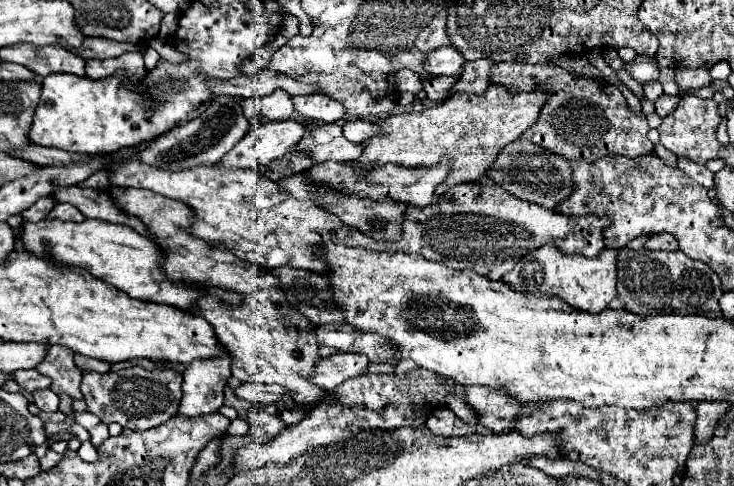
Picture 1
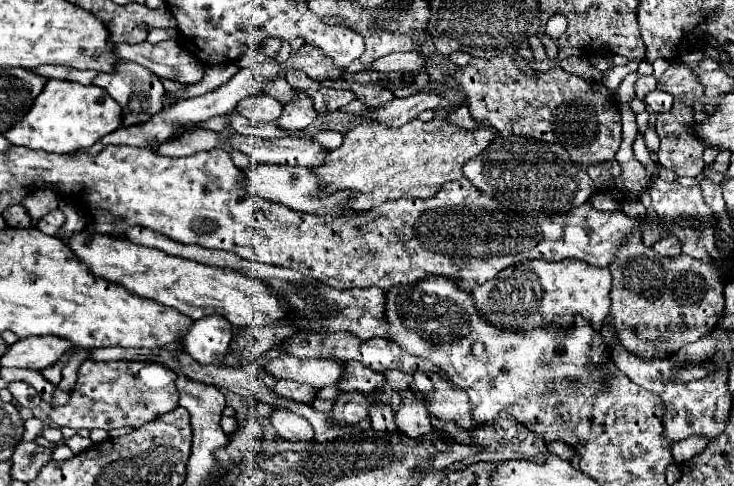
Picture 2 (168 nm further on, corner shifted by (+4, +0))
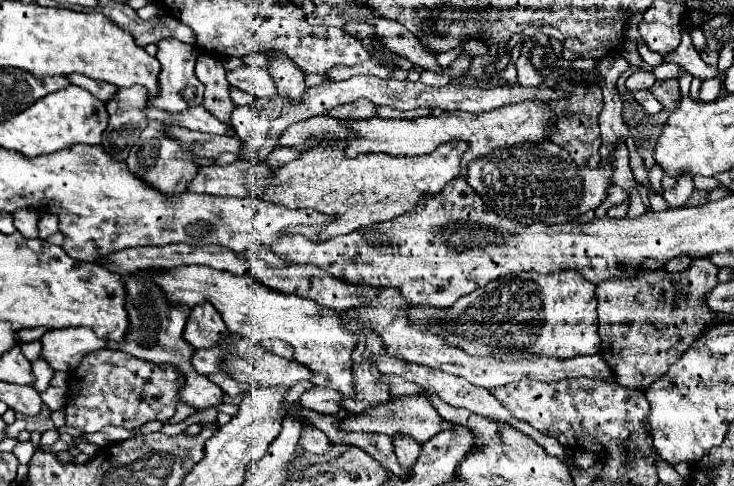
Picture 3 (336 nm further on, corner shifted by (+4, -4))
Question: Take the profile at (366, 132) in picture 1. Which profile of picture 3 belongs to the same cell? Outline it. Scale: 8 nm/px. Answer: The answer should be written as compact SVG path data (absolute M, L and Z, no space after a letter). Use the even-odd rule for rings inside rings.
M278 146L278 148L274 148L274 150L270 152L270 156L268 156L268 160L266 160L266 166L268 166L270 170L276 170L276 168L292 162L294 158L298 158L298 154L300 154L300 152L298 152L296 148L282 148L282 146Z

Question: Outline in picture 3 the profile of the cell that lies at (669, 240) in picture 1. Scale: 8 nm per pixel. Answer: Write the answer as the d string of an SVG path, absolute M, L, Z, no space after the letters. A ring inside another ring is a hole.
M682 256L682 258L674 258L674 260L670 260L670 262L664 262L664 268L666 268L668 272L684 272L686 266L690 266L690 264L692 264L692 260L686 258L686 256Z

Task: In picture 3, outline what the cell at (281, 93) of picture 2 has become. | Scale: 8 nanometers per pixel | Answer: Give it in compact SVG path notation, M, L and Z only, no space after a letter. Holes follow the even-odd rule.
M244 64L232 72L226 72L226 80L230 82L230 86L250 92L256 98L270 98L276 94L274 82L266 68L252 68Z

